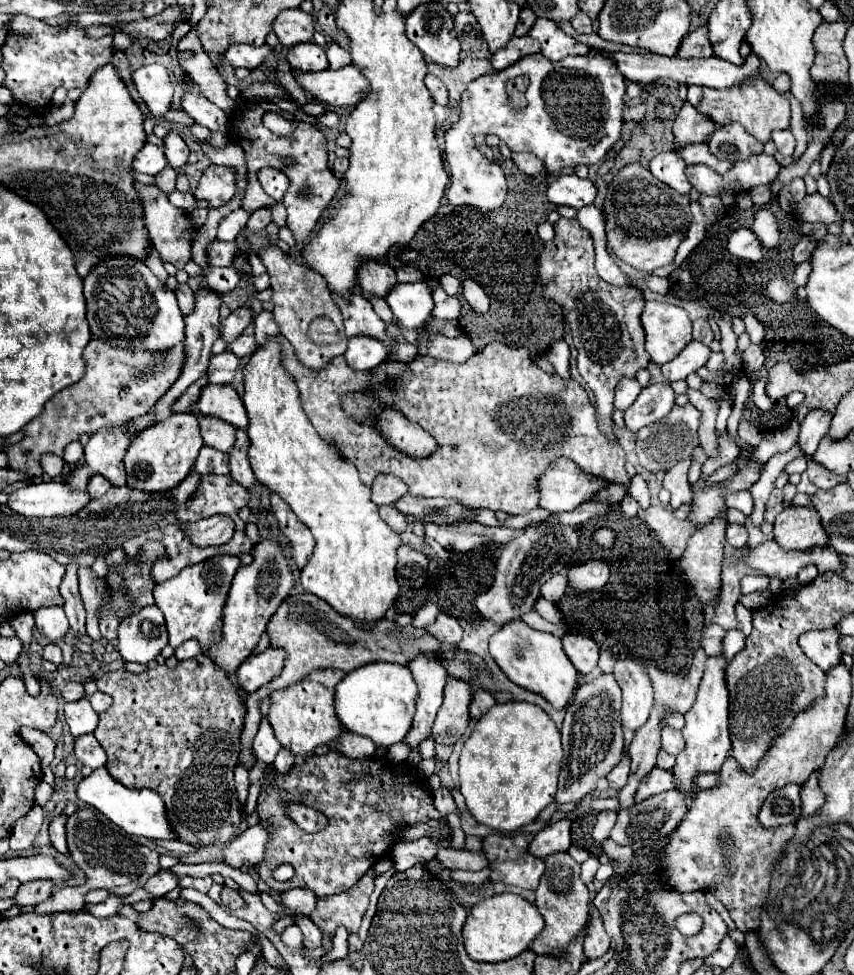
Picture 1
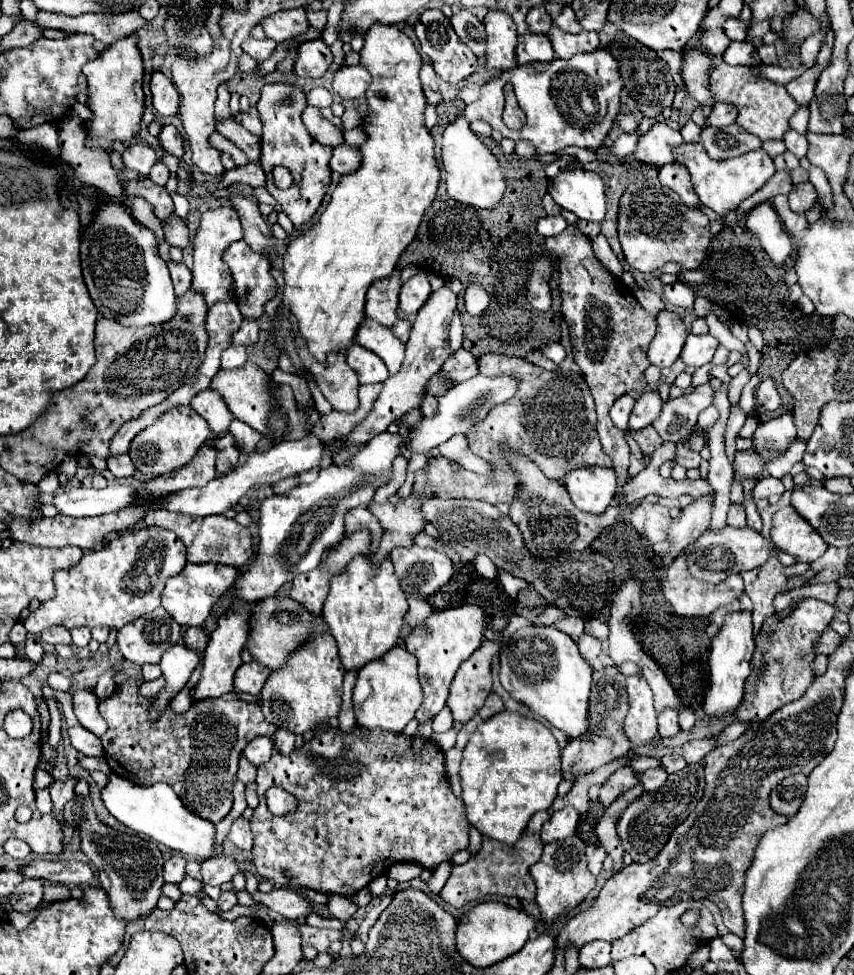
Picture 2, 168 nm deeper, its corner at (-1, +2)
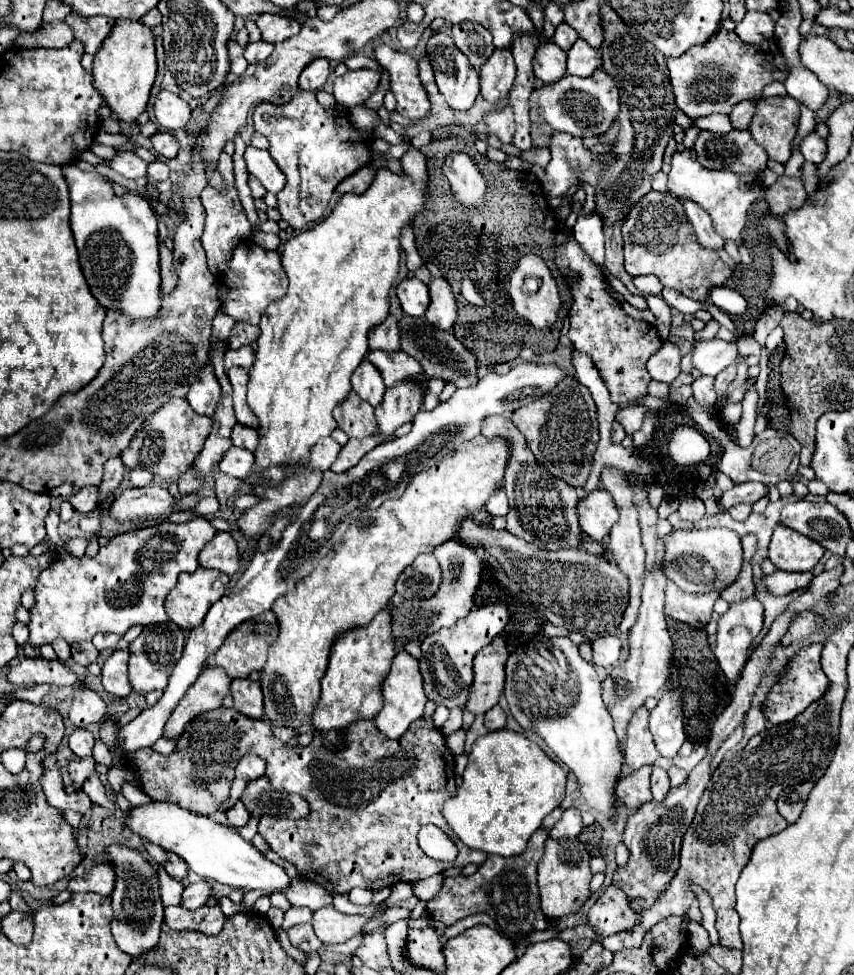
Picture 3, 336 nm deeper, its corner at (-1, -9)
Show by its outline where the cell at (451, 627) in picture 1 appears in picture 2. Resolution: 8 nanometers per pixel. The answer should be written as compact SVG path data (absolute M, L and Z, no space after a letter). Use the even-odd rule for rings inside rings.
M461 605L455 609L445 609L431 613L423 625L411 631L405 645L407 651L419 659L419 681L423 687L423 703L417 711L417 719L425 723L429 717L439 713L445 707L449 697L451 681L459 669L459 665L481 645L485 629L485 611L477 605Z

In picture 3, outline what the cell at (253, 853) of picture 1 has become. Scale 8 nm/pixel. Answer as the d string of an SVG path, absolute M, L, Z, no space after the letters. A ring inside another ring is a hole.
M201 880L197 884L189 884L183 892L183 908L195 910L207 902L207 896L211 896L211 886L207 880Z

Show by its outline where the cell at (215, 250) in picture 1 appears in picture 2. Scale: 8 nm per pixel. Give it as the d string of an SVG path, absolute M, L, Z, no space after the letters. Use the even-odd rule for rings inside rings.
M243 239L235 241L227 247L225 255L223 255L225 263L231 269L231 277L233 277L233 293L235 299L239 301L239 309L243 317L261 317L263 315L263 307L267 301L271 301L277 295L279 285L275 283L273 275L271 275L271 263L267 257L263 257L263 253L255 253Z

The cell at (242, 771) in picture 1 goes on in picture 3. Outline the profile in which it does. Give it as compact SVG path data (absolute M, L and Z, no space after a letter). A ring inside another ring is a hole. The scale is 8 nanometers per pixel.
M237 800L237 804L235 804L233 808L227 810L227 820L229 820L229 824L235 826L235 828L241 828L241 826L247 824L247 820L249 820L249 812L247 812L247 808L243 806L241 800Z

